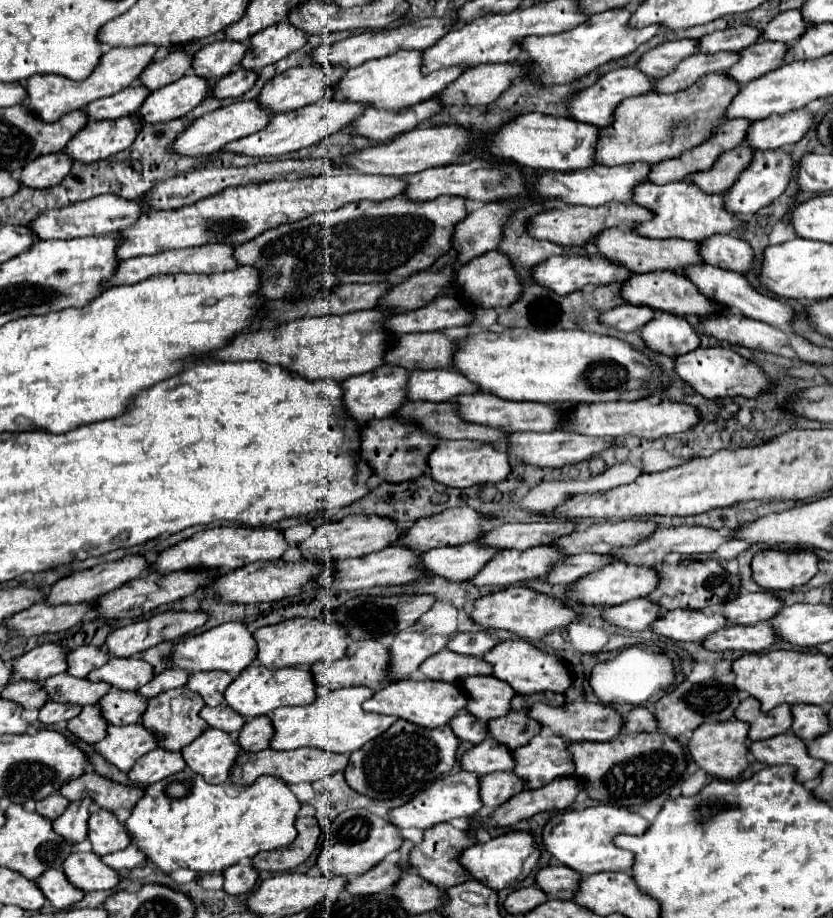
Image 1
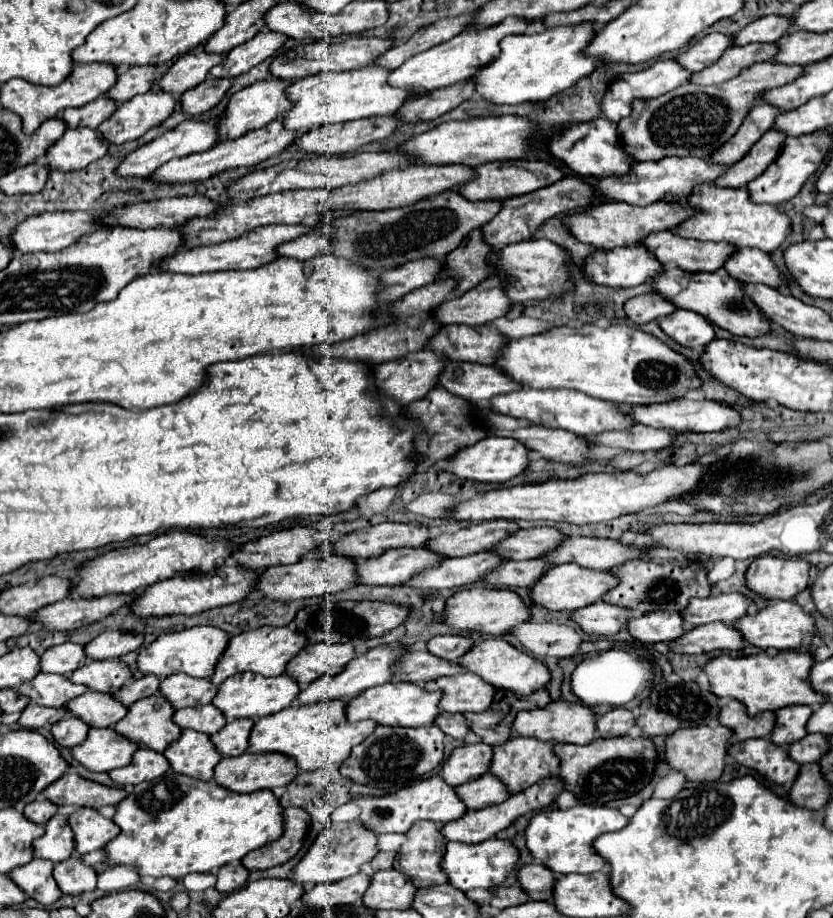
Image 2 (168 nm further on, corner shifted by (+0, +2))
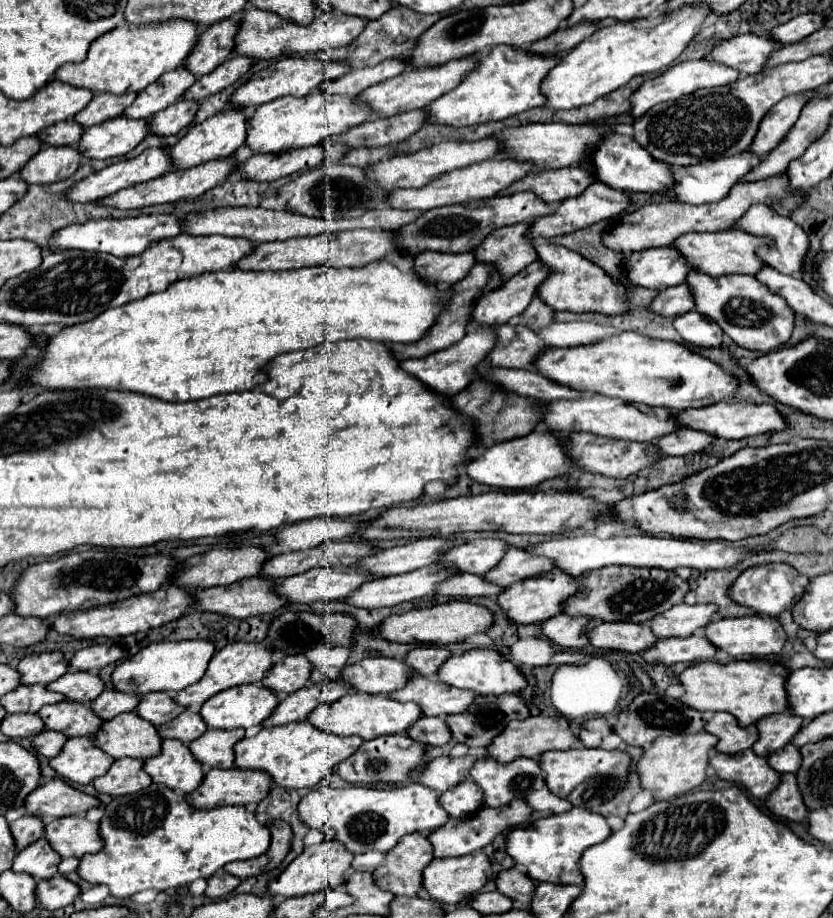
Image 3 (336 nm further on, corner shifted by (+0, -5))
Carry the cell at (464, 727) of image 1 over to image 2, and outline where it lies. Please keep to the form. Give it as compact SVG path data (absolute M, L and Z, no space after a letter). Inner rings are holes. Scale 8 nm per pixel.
M440 712L438 718L434 720L436 726L440 726L440 730L452 738L462 740L470 730L466 724L466 718L462 714L450 714L450 712Z

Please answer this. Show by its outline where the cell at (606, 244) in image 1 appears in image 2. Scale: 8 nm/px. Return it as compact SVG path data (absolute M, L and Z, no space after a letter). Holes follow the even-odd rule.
M670 230L650 234L644 242L664 266L678 266L686 272L714 272L736 252L728 242L700 242L682 238Z

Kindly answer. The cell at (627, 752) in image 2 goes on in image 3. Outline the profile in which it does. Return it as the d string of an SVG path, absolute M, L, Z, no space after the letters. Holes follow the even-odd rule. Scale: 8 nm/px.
M570 749L570 751L546 751L542 757L542 771L546 773L546 787L570 801L574 807L584 809L596 809L602 803L608 803L612 797L616 797L618 791L626 787L628 781L628 769L630 769L630 755L626 751L614 749Z

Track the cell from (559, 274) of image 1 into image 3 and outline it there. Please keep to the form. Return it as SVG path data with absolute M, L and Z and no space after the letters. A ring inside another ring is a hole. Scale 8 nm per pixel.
M672 247L646 249L642 253L632 253L624 261L626 277L630 283L646 289L666 289L684 283L690 265Z

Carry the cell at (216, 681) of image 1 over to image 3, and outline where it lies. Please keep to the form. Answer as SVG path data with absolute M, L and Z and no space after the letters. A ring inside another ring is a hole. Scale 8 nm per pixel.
M158 691L158 693L146 693L142 695L138 707L136 707L136 713L150 721L152 725L162 725L166 721L172 721L174 717L178 717L180 713L184 713L186 707L178 705L174 701L174 695L170 695L168 691Z

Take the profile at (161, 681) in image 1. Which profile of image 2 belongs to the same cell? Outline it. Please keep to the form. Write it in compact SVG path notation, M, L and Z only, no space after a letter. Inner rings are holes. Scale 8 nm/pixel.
M142 676L140 680L132 680L126 686L122 686L122 690L118 690L114 694L116 700L120 700L124 706L130 706L132 702L140 700L140 698L148 698L152 694L158 692L160 680L156 676Z

